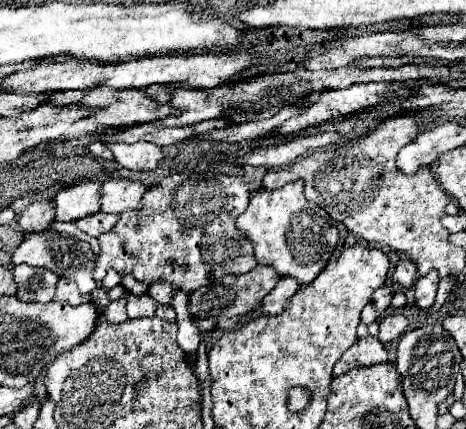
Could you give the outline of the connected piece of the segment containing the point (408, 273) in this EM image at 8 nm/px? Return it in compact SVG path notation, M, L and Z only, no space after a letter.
M399 260L399 264L395 266L395 272L393 272L393 280L397 284L401 284L403 288L409 288L413 286L413 282L417 280L417 268L411 260Z

